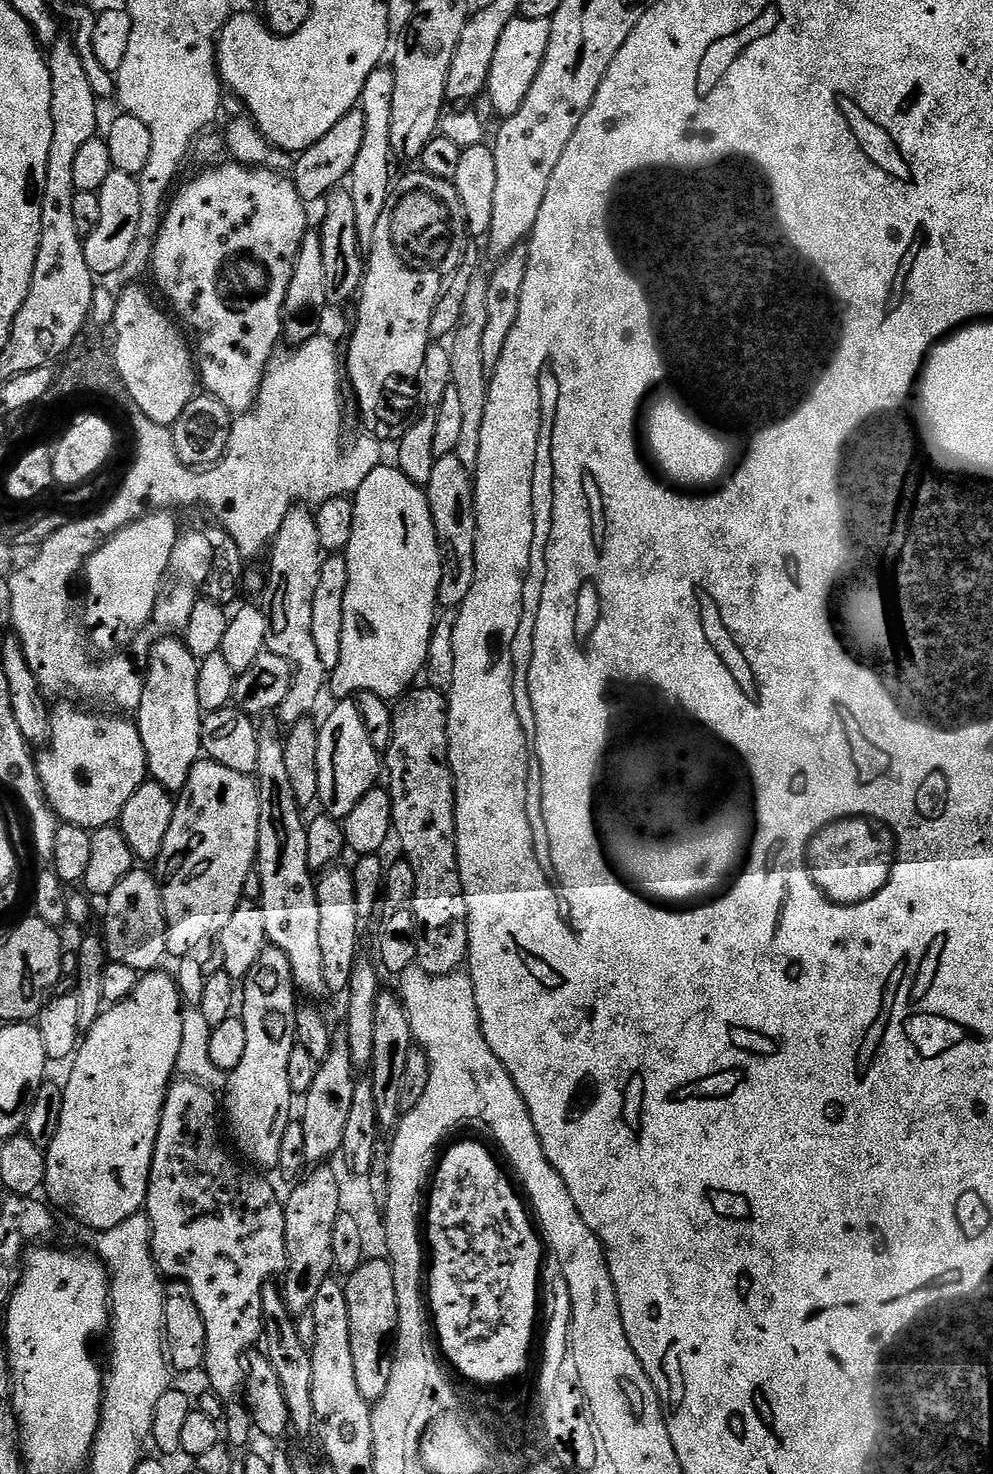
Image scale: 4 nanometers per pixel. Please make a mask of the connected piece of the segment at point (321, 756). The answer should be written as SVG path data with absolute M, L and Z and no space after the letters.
M355 699L339 701L337 708L319 725L318 738L318 804L334 820L343 821L344 817L358 806L358 802L371 788L377 787L382 776L382 756L370 742L362 714Z

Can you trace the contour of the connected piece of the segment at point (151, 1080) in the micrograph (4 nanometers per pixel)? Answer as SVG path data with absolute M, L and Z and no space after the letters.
M153 970L141 975L138 990L134 990L134 994L130 994L130 998L105 1007L101 1011L99 1018L94 1022L94 1026L87 1029L86 1035L80 1041L80 1047L76 1049L76 1055L70 1064L72 1069L68 1072L68 1084L63 1085L62 1122L58 1122L58 1134L54 1138L54 1142L50 1142L50 1146L46 1149L44 1158L46 1162L46 1178L44 1179L43 1191L48 1192L49 1197L47 1196L47 1199L57 1209L60 1207L66 1215L73 1216L78 1223L92 1228L93 1233L116 1228L122 1222L126 1222L126 1218L137 1215L145 1207L148 1198L148 1179L150 1178L152 1159L154 1158L156 1139L158 1138L158 1126L164 1113L164 1103L168 1097L168 1089L177 1075L176 1063L178 1062L178 1050L182 1050L183 1021L184 1012L182 1011L182 1001L180 999L180 987L176 985L176 981L171 975L167 976L164 973L164 970Z

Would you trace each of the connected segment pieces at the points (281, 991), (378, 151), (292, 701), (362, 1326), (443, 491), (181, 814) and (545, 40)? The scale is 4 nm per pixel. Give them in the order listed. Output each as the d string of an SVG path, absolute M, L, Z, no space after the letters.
M265 946L262 954L258 954L258 962L254 962L250 974L242 982L242 1019L246 1026L246 1051L242 1062L233 1072L227 1073L226 1089L228 1093L222 1096L222 1108L226 1113L226 1124L232 1127L232 1136L236 1144L253 1160L251 1163L257 1169L278 1169L278 1153L282 1150L282 1137L286 1135L286 1126L293 1123L292 1103L294 1097L290 1090L288 1067L290 1054L298 1046L296 1042L296 1010L298 1007L298 989L292 981L290 960L282 950Z
M381 66L373 70L370 78L366 78L366 86L360 95L358 105L366 118L366 135L362 138L362 150L358 150L358 158L354 162L354 170L346 184L350 198L354 198L354 214L358 225L358 238L361 249L371 249L374 229L378 226L378 218L382 218L382 210L386 210L388 193L394 183L392 176L392 147L390 146L390 113L394 107L394 74L391 67Z
M297 506L291 508L286 514L286 518L282 522L282 526L278 530L278 534L272 539L270 545L270 557L272 561L268 564L268 576L266 572L266 592L268 588L268 604L266 603L266 611L268 613L268 633L266 634L266 648L267 651L278 654L282 658L286 658L286 662L292 668L292 685L290 686L290 694L286 694L286 698L282 702L282 706L278 709L278 716L285 720L288 726L297 724L299 720L311 717L312 711L316 708L316 703L320 700L320 691L323 693L326 688L326 669L322 666L322 658L318 654L318 649L314 643L314 590L318 590L318 574L322 570L325 562L325 557L322 555L322 549L318 542L318 526L316 525L315 515L307 507Z
M368 1258L358 1266L358 1270L347 1273L343 1286L346 1306L350 1309L350 1354L354 1358L354 1379L358 1382L358 1390L362 1390L362 1398L375 1402L382 1398L382 1394L386 1394L386 1386L390 1386L392 1357L396 1355L395 1335L400 1326L400 1311L394 1286L394 1270L387 1259Z
M453 454L450 456L437 456L434 462L434 471L430 474L430 482L426 486L428 493L428 505L430 506L430 514L434 518L434 530L436 537L440 543L440 555L444 557L444 569L442 570L442 578L438 586L438 604L441 609L459 609L462 602L466 602L466 594L470 594L470 586L474 586L474 570L476 569L476 489L474 487L473 473L463 465L462 461Z
M207 758L201 759L190 770L188 780L184 783L184 791L179 793L176 800L176 809L174 818L170 822L170 830L166 830L166 838L162 842L162 854L159 860L154 864L154 875L160 881L160 897L164 907L164 917L166 918L166 946L168 947L168 956L174 958L188 958L193 955L192 952L199 944L204 944L207 940L215 941L219 937L220 931L230 922L234 915L234 910L245 899L244 887L248 884L248 879L253 879L254 869L257 867L256 851L258 850L258 826L260 825L260 795L256 789L256 782L252 776L243 776L238 774L238 770L226 770L226 766L216 764Z
M517 15L515 20L506 26L502 39L498 41L498 50L494 50L494 62L490 62L490 74L486 97L500 118L518 114L522 102L526 102L526 94L530 94L530 86L534 86L534 78L538 78L538 70L542 66L542 58L546 58L546 46L550 42L551 20L526 18Z

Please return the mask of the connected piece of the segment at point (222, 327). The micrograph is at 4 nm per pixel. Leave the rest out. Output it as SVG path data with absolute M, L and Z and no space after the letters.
M227 163L208 166L205 172L175 189L153 246L150 276L168 299L167 307L196 331L194 344L204 355L198 360L198 380L203 391L218 398L229 412L243 414L256 405L265 371L277 355L276 343L281 343L284 330L286 290L290 290L294 262L310 224L304 209L306 201L298 194L291 175Z

